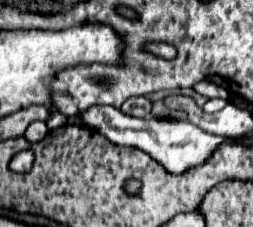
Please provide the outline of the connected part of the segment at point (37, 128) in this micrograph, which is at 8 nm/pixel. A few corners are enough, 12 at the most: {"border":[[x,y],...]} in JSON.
{"border":[[42,120],[32,122],[24,132],[30,142],[40,142],[48,134]]}

